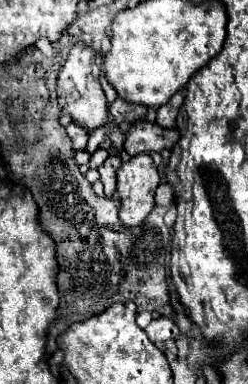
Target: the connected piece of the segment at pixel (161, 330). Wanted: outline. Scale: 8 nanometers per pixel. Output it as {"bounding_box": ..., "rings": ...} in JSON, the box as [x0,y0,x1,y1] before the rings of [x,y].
{"bounding_box":[144,317,180,343],"rings":[[[168,317],[154,319],[144,331],[146,331],[146,335],[148,335],[148,339],[150,339],[152,343],[164,343],[164,341],[168,341],[168,339],[174,339],[174,337],[180,333],[178,327],[174,325],[174,321],[168,319]]]}

